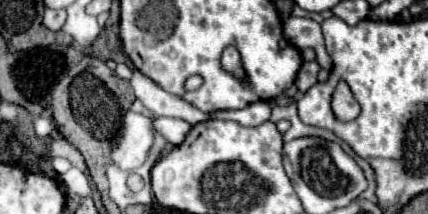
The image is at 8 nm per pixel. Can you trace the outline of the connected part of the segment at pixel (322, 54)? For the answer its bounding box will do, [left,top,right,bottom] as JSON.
[282,16,332,70]

